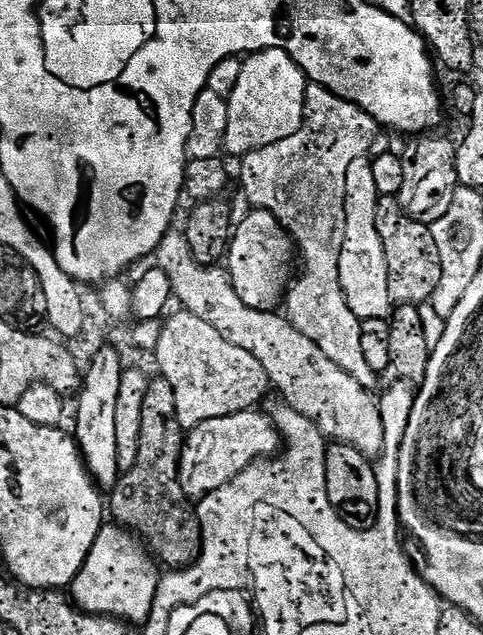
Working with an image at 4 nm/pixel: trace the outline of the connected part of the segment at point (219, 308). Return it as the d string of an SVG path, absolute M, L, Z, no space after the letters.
M168 232L156 248L154 261L169 276L172 296L184 304L181 306L187 312L210 323L222 339L234 343L234 347L242 347L242 351L250 351L250 355L262 363L269 386L284 396L281 397L283 404L294 407L294 411L314 421L325 438L354 447L354 451L362 451L362 455L370 459L380 456L383 449L382 415L373 390L362 387L354 375L346 375L334 359L324 354L318 343L306 339L302 331L294 328L287 316L246 307L223 268L200 265L198 259L194 259L194 251L190 251L190 243L183 232Z

